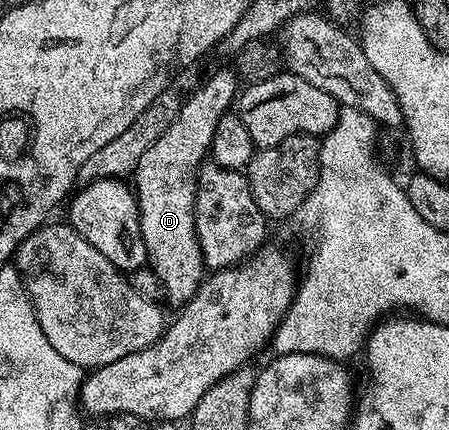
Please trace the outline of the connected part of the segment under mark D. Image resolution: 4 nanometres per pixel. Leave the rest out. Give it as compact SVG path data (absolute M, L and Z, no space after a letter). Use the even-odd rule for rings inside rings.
M233 70L214 71L194 92L188 94L182 100L182 108L176 117L176 121L172 121L172 125L168 125L168 129L164 129L164 133L160 137L160 141L156 141L156 145L152 145L152 149L148 149L148 153L144 153L144 157L140 157L140 165L136 165L132 176L132 190L134 198L138 200L138 212L140 213L140 233L144 237L144 249L146 250L146 261L152 270L156 273L156 277L160 277L162 289L165 298L171 299L177 305L184 305L197 293L199 287L204 282L204 264L202 262L202 254L200 253L200 241L196 237L196 221L194 220L194 206L196 205L196 197L198 196L198 169L202 166L204 160L210 155L210 146L212 145L212 137L216 133L216 125L220 125L220 117L224 117L235 106L236 96L240 91L240 80Z

